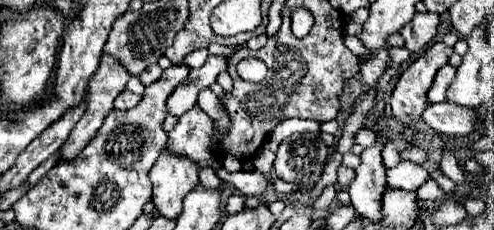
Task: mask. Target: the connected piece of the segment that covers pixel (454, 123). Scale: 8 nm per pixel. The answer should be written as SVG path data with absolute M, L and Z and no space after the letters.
M440 102L440 104L430 104L426 112L422 114L422 120L434 128L440 134L448 136L464 136L474 130L474 122L477 121L478 111L466 110L462 106L450 104L450 102Z

